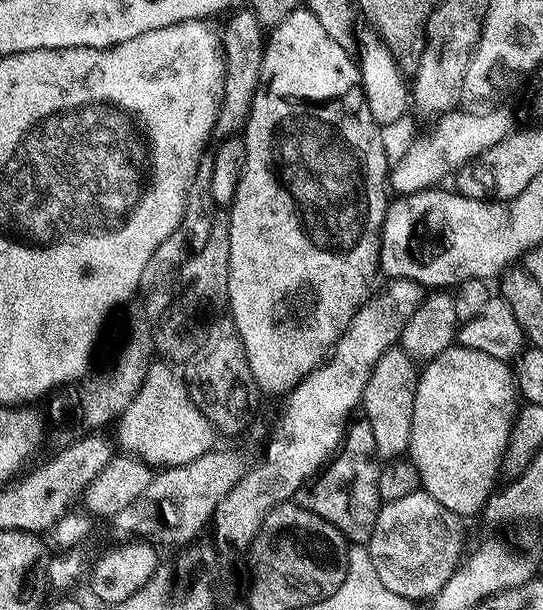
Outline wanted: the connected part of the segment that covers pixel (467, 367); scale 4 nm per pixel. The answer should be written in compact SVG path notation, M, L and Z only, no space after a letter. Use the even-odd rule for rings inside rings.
M456 345L445 349L445 353L422 368L417 397L413 401L409 458L413 465L417 465L420 488L441 501L441 505L454 515L468 517L482 512L496 490L495 478L500 478L511 426L521 406L516 372L507 367L510 366L504 360L489 357L489 353Z

